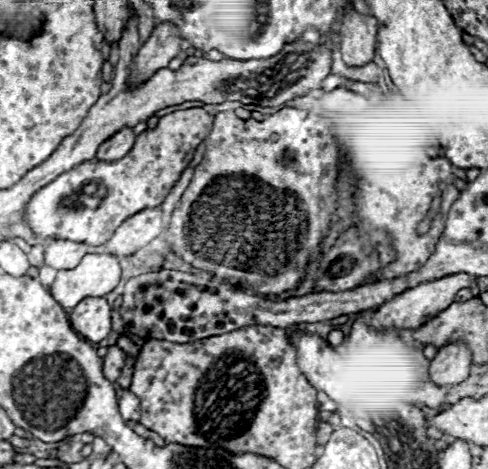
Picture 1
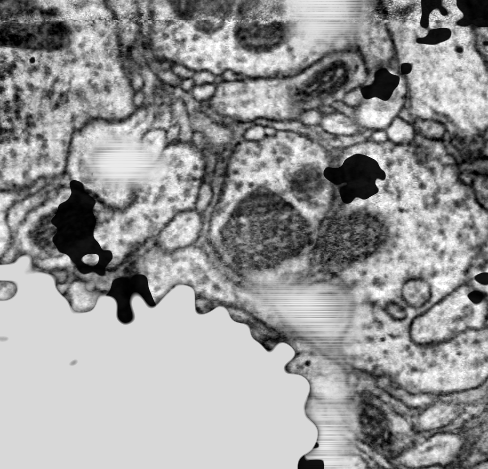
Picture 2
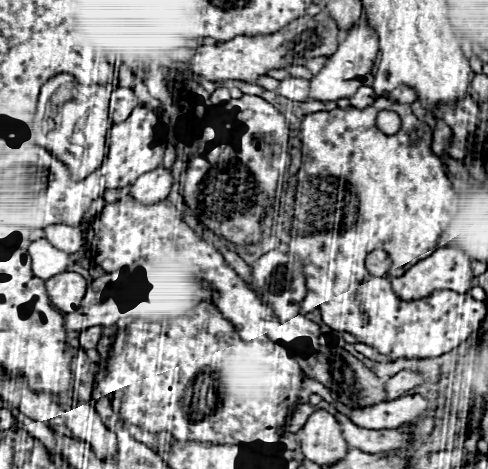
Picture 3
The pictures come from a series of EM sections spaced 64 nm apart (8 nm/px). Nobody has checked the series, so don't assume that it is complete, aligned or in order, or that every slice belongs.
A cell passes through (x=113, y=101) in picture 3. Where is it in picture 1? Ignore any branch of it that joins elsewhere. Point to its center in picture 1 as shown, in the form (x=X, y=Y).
(x=115, y=148)

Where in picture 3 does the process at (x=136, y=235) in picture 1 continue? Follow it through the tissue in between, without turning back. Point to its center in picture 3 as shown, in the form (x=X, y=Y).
(x=151, y=187)

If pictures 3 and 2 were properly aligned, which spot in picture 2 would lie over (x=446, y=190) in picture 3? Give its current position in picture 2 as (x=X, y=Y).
(x=483, y=217)

